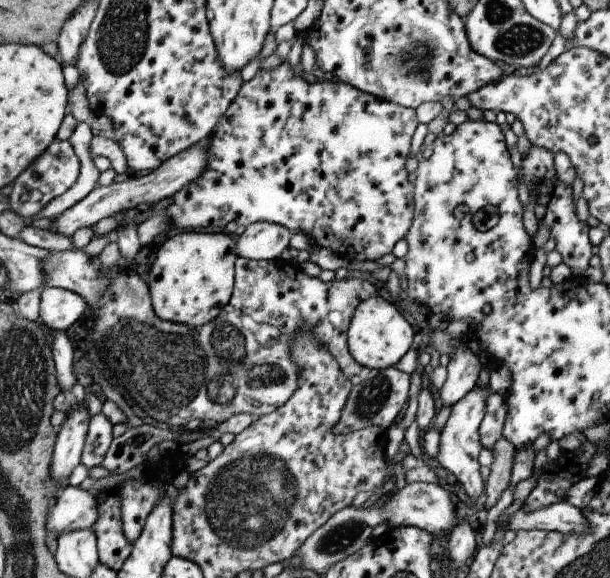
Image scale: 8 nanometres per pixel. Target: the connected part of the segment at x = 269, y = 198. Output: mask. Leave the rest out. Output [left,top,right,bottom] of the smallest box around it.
[165,62,418,261]

